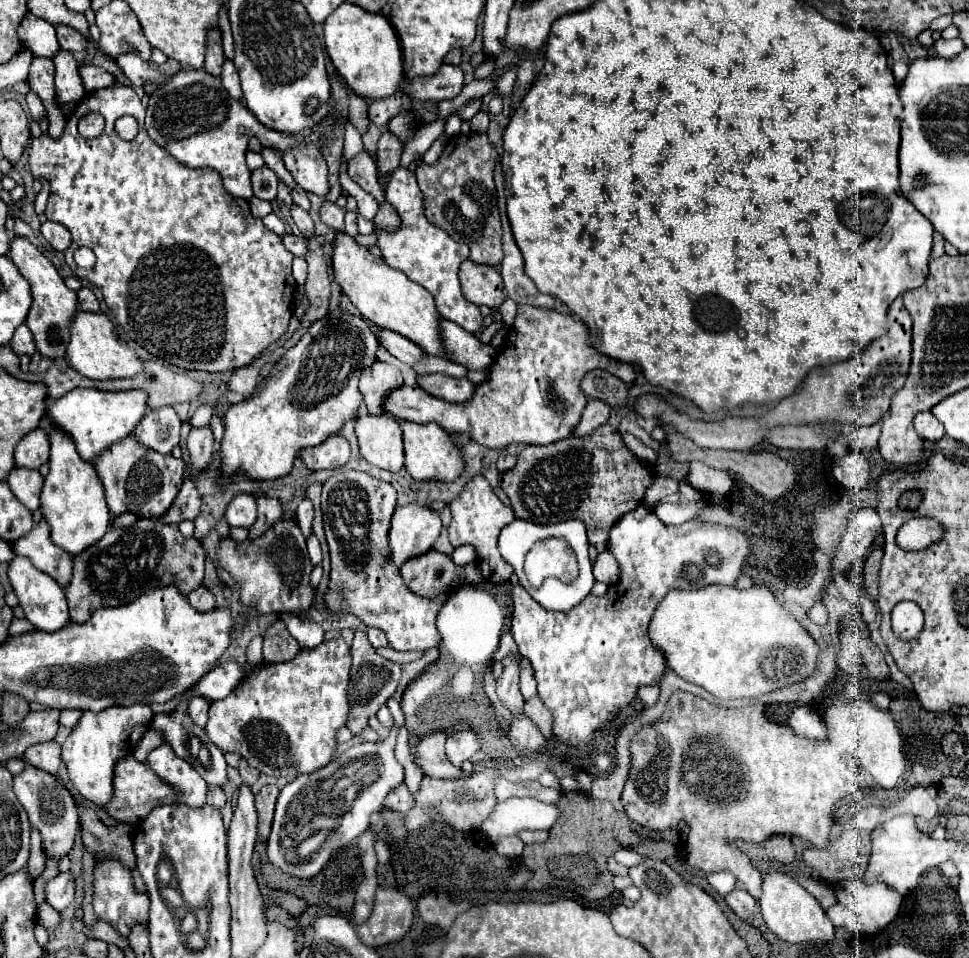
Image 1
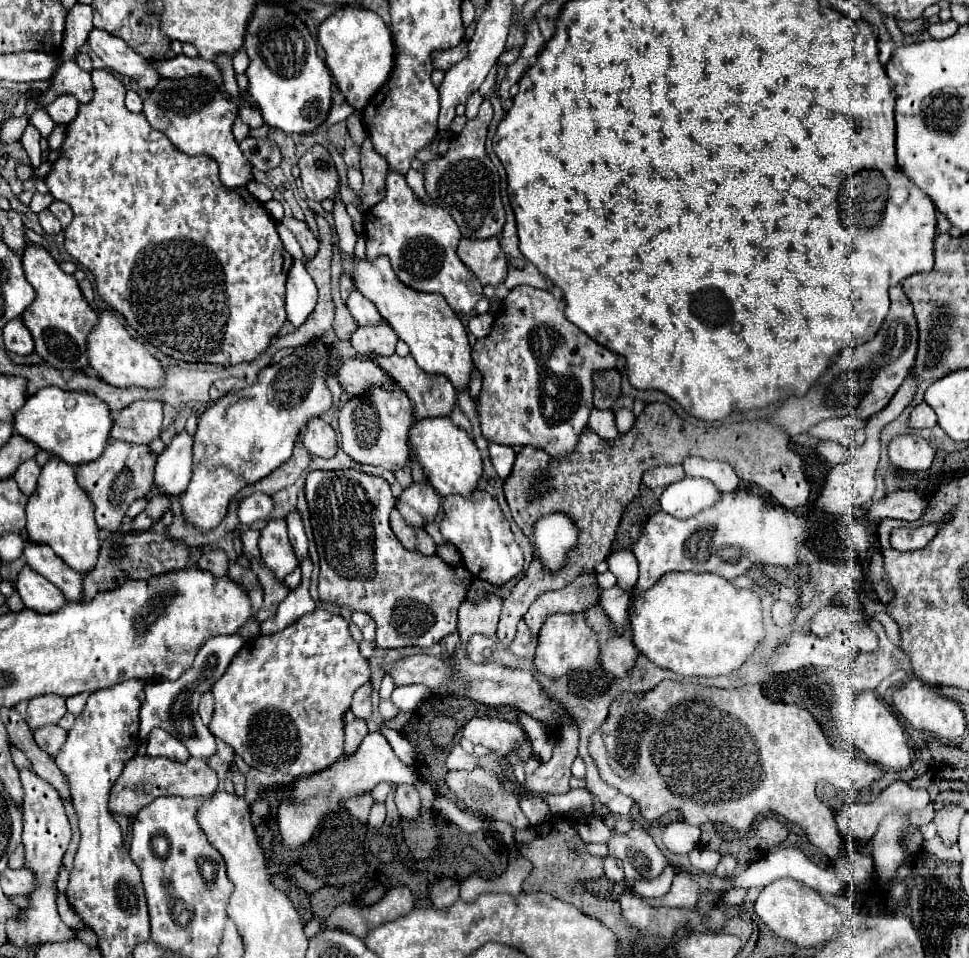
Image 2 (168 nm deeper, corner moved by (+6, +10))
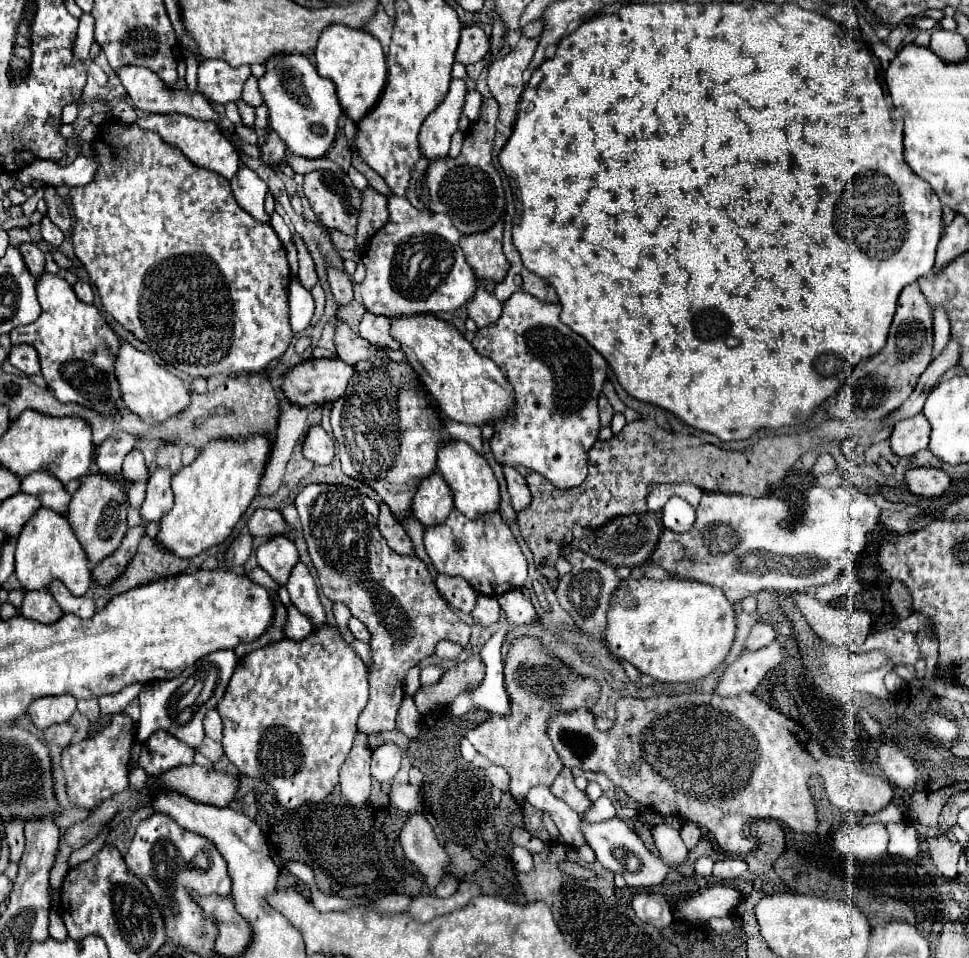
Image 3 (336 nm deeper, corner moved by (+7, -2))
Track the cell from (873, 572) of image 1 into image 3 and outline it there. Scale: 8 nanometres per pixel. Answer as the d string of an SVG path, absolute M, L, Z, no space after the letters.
M893 580L891 586L889 586L889 600L895 608L895 612L903 618L911 616L913 614L913 602L911 602L911 594L907 590L907 586L899 580Z

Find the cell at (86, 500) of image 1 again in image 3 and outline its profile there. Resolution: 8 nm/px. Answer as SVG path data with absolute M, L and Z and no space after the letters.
M41 508L29 524L21 530L17 538L15 552L15 576L23 590L45 590L53 580L63 582L73 596L83 596L91 584L91 570L87 568L85 552L81 552L81 544L77 544L77 536L69 528L67 516L61 516L49 508Z

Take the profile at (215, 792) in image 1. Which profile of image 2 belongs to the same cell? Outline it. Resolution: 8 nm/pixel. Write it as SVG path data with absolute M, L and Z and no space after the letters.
M134 756L118 776L116 784L112 786L110 792L110 812L112 814L122 814L122 816L136 816L138 810L148 806L160 796L184 796L184 798L194 798L194 796L212 796L218 790L218 776L216 772L208 766L206 760L190 758L186 764L172 762L168 758L150 758L150 756Z

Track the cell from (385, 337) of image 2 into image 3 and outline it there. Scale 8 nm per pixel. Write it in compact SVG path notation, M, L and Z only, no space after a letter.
M365 312L363 320L359 324L359 334L371 342L371 344L385 344L393 350L399 350L399 342L391 336L391 318L381 316L381 314L371 314Z

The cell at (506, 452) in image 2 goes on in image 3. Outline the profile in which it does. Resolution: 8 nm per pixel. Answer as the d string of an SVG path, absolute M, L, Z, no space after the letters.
M503 468L505 478L507 478L507 486L509 486L509 494L511 494L511 504L515 510L527 508L531 502L531 492L529 486L525 482L525 478L515 470L515 468Z

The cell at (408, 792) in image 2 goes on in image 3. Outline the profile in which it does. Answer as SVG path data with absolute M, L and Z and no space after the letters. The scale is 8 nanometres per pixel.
M423 814L409 816L401 830L401 846L405 856L421 870L429 888L435 888L447 874L449 856L443 846L439 846L431 824Z

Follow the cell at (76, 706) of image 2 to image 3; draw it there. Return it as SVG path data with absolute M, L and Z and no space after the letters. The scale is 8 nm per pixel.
M131 684L127 688L123 688L123 692L117 692L113 696L101 696L99 704L101 704L101 712L103 714L115 714L115 712L123 712L125 706L137 698L143 690L143 684Z

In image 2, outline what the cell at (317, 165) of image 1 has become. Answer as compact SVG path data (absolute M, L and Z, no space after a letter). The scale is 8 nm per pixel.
M314 144L312 148L308 148L298 160L298 168L300 168L300 180L304 186L304 194L310 200L320 202L324 198L334 198L340 186L340 178L324 146Z

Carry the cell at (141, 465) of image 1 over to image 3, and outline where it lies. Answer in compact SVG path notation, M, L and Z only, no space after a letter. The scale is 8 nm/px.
M85 476L81 488L71 498L67 518L87 554L87 560L93 564L111 556L127 532L127 506L123 490L123 484L113 484L113 480L105 480L105 476Z

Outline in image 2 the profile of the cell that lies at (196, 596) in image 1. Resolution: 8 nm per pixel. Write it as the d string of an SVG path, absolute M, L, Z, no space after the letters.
M214 550L214 552L206 552L200 556L200 560L196 562L196 568L210 572L214 578L220 578L226 574L228 568L228 558L222 550Z

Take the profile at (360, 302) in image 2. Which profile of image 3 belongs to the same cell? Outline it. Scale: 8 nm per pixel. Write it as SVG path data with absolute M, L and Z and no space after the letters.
M329 266L327 268L327 276L329 276L329 286L331 286L331 292L337 300L337 304L345 306L353 300L353 284L351 284L351 276L345 274L345 272L339 272L337 268Z

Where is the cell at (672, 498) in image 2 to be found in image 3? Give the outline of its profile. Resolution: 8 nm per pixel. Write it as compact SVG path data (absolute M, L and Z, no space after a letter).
M673 496L665 508L663 508L663 526L671 532L687 532L693 526L695 510L689 502L681 500L679 496Z

